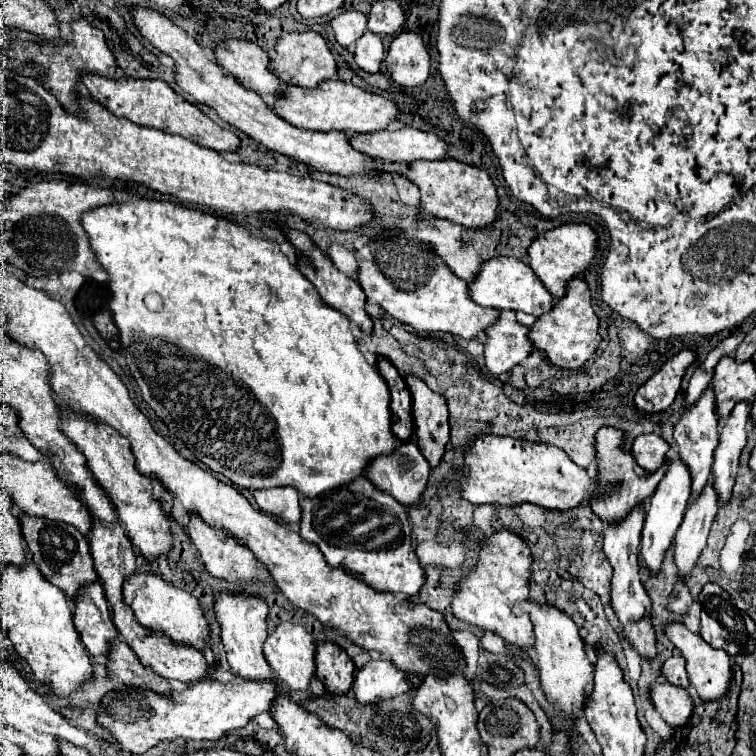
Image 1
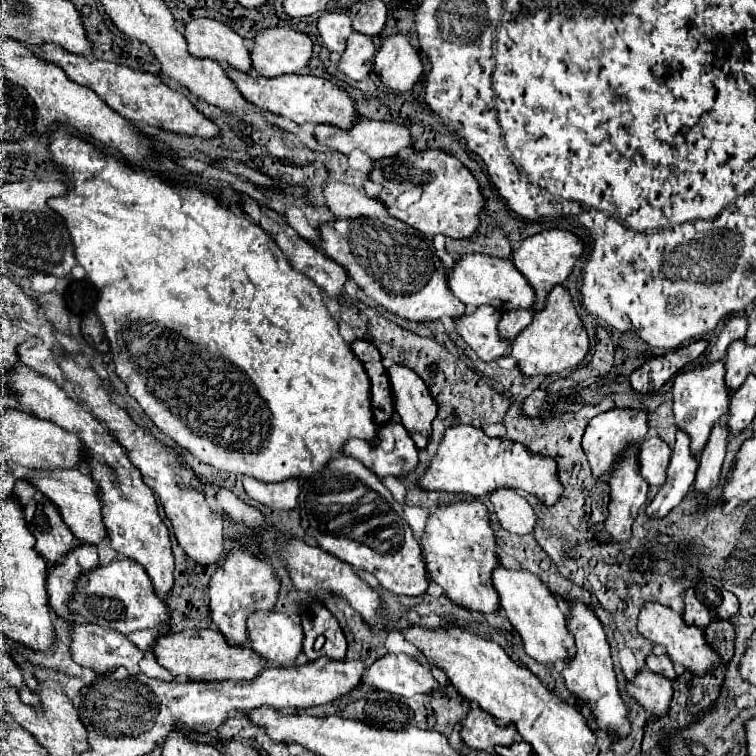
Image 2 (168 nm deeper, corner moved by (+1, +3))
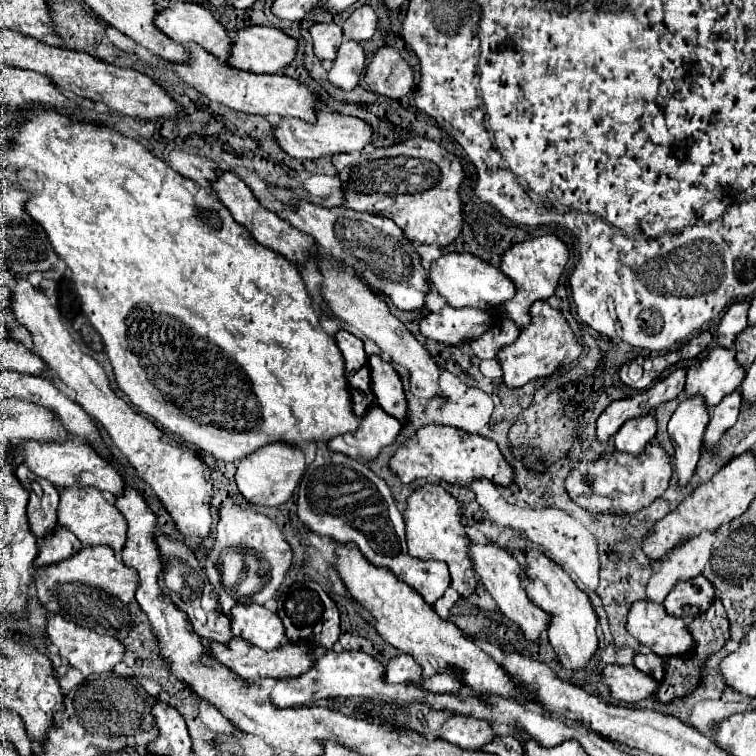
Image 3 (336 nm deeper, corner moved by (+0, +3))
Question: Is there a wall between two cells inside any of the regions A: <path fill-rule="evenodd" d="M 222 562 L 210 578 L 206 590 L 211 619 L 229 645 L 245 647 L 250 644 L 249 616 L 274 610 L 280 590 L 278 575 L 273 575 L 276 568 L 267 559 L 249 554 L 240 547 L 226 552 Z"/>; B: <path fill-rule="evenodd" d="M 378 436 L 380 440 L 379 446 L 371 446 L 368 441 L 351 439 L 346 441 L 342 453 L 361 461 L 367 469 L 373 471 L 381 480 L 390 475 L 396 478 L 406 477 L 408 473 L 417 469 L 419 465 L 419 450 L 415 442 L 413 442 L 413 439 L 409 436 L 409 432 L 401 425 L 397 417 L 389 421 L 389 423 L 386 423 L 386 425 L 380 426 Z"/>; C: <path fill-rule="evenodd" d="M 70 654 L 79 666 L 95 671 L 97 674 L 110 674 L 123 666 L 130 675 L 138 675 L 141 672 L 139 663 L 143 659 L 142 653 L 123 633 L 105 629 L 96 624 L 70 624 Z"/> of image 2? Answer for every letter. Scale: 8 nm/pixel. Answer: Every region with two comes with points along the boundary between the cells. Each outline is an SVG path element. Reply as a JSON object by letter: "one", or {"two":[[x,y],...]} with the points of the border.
{"A":"one","B":"one","C":"one"}

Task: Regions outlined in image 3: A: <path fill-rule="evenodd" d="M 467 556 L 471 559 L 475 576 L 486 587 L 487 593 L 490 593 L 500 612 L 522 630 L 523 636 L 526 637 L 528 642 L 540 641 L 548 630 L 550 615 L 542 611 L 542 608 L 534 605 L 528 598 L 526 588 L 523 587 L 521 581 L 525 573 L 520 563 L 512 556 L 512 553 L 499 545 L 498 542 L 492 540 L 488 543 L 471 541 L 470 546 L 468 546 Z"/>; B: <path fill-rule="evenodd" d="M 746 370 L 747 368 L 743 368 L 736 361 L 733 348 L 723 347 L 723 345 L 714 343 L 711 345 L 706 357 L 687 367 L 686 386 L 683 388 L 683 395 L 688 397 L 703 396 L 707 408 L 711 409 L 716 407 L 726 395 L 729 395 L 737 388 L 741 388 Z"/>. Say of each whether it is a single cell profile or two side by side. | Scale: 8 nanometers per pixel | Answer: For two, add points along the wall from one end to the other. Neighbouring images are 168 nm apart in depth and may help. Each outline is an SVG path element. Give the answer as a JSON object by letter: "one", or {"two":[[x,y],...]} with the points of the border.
{"A":"one","B":"one"}

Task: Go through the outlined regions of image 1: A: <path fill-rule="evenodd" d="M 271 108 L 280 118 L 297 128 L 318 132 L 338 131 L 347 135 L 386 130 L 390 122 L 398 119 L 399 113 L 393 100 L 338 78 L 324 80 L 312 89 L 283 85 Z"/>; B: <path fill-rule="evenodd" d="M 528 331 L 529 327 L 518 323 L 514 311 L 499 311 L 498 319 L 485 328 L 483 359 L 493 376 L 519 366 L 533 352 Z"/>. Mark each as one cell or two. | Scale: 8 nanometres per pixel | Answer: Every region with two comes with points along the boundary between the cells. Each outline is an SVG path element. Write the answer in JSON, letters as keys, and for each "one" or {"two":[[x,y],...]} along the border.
{"A":"one","B":"one"}

